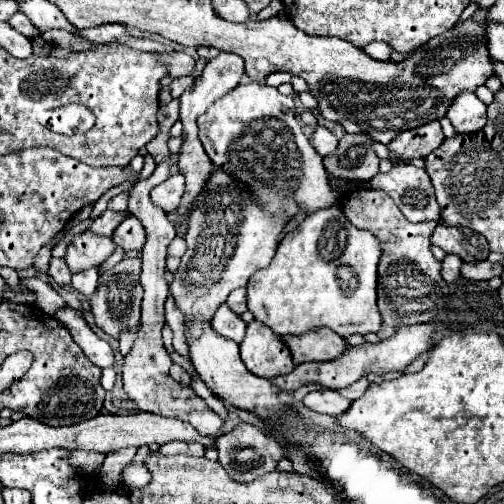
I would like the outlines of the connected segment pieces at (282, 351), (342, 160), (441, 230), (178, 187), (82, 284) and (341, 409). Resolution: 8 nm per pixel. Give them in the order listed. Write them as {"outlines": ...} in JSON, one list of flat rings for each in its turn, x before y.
{"outlines":[[[257,320,247,326,247,334,239,348,241,360,255,376,275,378,281,374,289,374,295,368,289,348,285,348,281,338,269,326]],[[365,132,345,134,339,148,327,158,325,168,333,178,345,180,371,180,379,172,379,156,373,150,371,138]],[[439,224,431,236,431,242,445,254,457,254,465,262,485,260,489,256,487,240,469,228,449,228]],[[177,172,151,190,151,202,161,206,167,214,175,214,183,194,185,194,185,176]],[[87,268,87,270,83,270,83,272,73,274,71,286,73,286,75,290,79,290,81,294,91,296,91,294,97,290,97,278,99,278,99,270,97,270,97,268]],[[323,388,323,390,315,390,315,392,309,392,305,398,303,398,303,404,315,412,321,412,321,414,329,414,329,416,341,416,349,410,351,406,351,400,349,398,343,398,337,390,329,390,329,388]]]}

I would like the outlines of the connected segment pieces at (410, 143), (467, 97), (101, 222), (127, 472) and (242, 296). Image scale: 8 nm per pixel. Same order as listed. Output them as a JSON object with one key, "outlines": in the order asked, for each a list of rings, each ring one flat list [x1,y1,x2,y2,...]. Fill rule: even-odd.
{"outlines":[[[439,122,405,130,389,142,389,150,399,158,425,158,443,142,443,130]],[[463,90,451,102,447,118,457,132,477,132,485,126,485,108,487,106,475,96,475,92]],[[105,210,97,220,93,220,91,224,91,230,95,234,101,234,101,236,113,236,115,228,127,218,129,214,127,212,115,212,115,210]],[[142,446,138,449,131,464,125,466,123,472,121,472,121,486,123,488,127,488,129,492,133,492,133,490,141,490,141,488,147,486,151,480,151,474,145,468,144,461,151,453,152,451,148,446]],[[243,286,243,288,233,290,233,292,229,294,229,298,227,298,227,304,229,304,229,308,231,308,235,314,241,316,241,314,247,310,247,288]]]}

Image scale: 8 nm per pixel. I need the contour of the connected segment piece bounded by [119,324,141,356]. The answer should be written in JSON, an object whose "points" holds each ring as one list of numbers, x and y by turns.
{"points":[[141,324,139,326,135,326,133,330,123,330,121,334,119,334,119,351,123,356,127,356,133,348,133,344,135,344,135,340,137,340,137,334,139,334,139,330,141,330]]}

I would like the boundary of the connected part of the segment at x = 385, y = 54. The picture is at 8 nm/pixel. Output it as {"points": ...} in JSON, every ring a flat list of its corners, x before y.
{"points":[[371,42,371,44,363,46,363,50,367,56,377,58,377,60,389,60,389,54,391,54,391,46,385,42]]}

